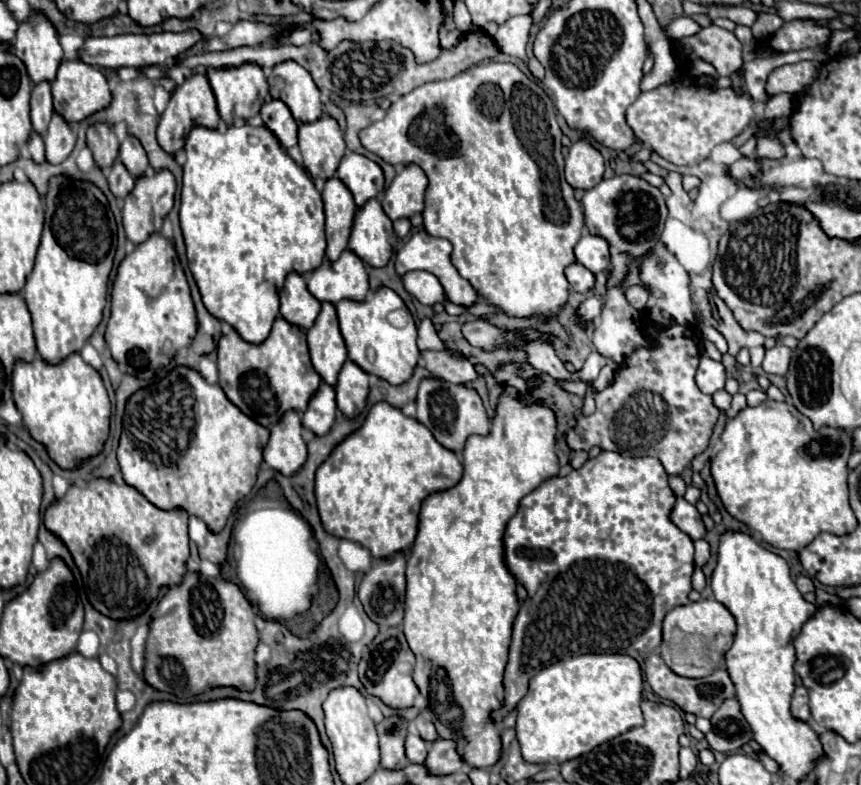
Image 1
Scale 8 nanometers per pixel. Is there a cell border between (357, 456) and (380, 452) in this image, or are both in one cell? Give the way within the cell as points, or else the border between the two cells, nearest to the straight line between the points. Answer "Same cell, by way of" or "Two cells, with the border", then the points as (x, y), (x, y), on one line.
Same cell, by way of (368, 453)

